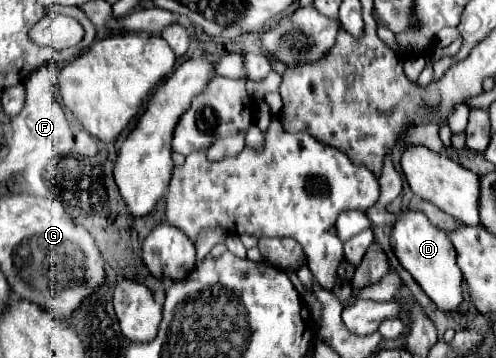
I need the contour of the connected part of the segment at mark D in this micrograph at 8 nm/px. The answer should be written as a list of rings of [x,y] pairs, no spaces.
[[[404,210],[390,230],[390,246],[400,260],[400,264],[414,276],[420,288],[428,294],[428,298],[446,312],[452,312],[462,302],[462,272],[456,264],[454,246],[450,244],[450,236],[440,228],[434,228],[430,220],[426,220],[424,212]]]

